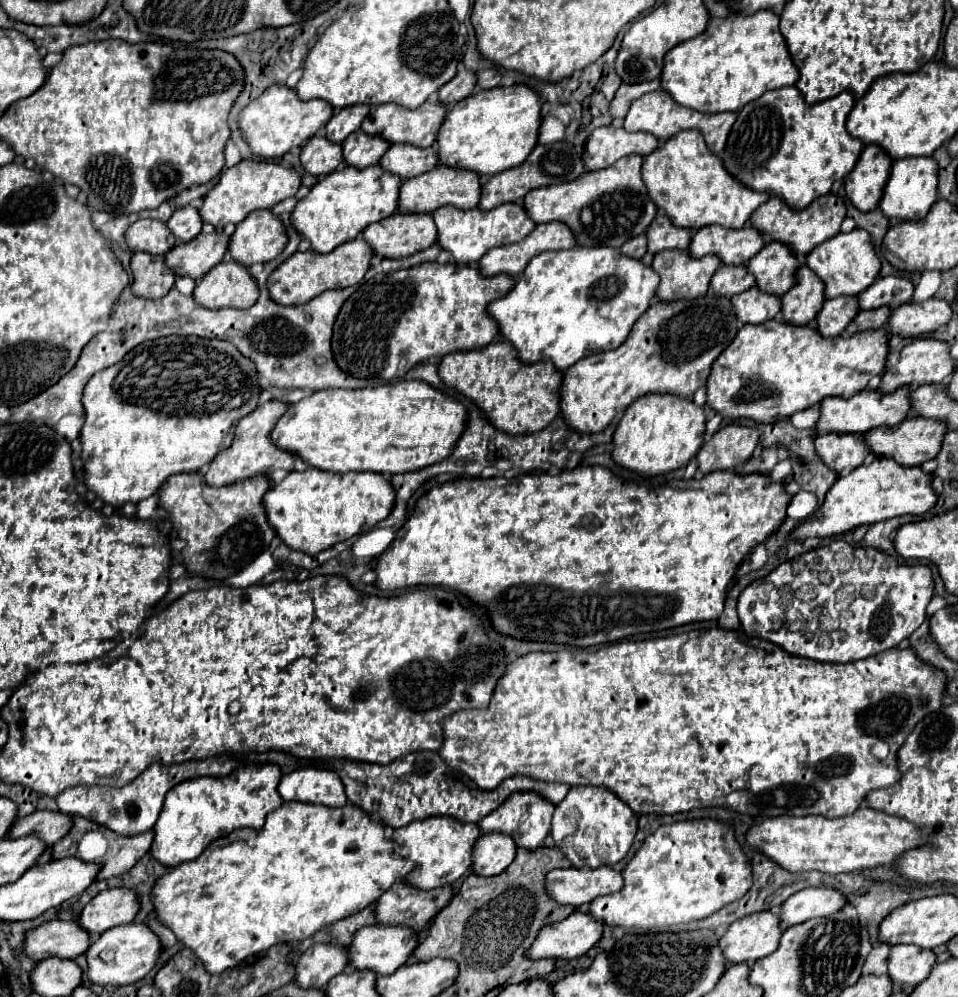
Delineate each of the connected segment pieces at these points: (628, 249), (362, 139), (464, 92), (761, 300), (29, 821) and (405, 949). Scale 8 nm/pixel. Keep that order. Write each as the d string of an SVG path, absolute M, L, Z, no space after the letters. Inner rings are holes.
M639 234L639 236L631 238L629 242L625 242L621 246L621 252L627 256L633 256L633 258L643 258L643 254L647 252L647 236Z
M357 130L343 142L343 156L349 166L367 168L371 164L377 164L389 150L389 146L391 144L387 144L385 138L367 136L363 130Z
M463 68L451 82L447 82L447 86L439 88L439 100L449 108L453 108L457 102L471 96L475 88L477 88L477 74L473 70Z
M757 286L731 298L737 318L743 324L759 324L775 318L781 312L781 300L775 294L761 292Z
M35 810L33 814L19 818L15 826L11 828L9 836L29 836L35 834L47 842L47 846L53 846L57 840L61 840L71 830L71 816L63 812L51 812L51 810Z
M373 924L365 926L359 932L355 932L355 938L349 946L349 960L355 970L375 970L377 974L393 974L397 968L401 968L413 950L419 944L419 934L411 930L409 926L387 926L387 924Z

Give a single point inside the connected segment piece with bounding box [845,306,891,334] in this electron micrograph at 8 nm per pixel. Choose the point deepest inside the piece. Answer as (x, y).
(871, 319)

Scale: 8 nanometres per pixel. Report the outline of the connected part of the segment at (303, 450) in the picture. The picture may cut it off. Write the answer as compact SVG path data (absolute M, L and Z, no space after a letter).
M423 380L375 388L327 388L291 404L273 430L273 442L327 472L405 474L443 462L465 432L467 408Z

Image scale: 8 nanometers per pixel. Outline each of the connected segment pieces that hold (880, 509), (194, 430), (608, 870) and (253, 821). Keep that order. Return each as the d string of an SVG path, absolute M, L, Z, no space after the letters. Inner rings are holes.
M875 458L863 466L857 466L853 472L839 476L835 486L827 492L827 498L819 510L815 510L799 528L791 534L795 540L807 538L831 538L843 532L849 532L857 526L875 524L903 514L925 514L937 504L937 494L931 486L933 476L919 466L905 468L891 458Z
M165 336L157 338L151 342L143 342L131 352L125 354L125 358L99 374L95 374L83 394L83 406L85 406L85 424L81 430L81 458L85 462L85 484L91 492L95 492L97 498L101 498L105 504L113 508L121 508L127 502L139 502L143 498L149 498L157 494L157 490L165 484L165 480L173 474L181 472L197 472L201 466L207 466L219 452L227 450L235 438L235 426L241 418L249 416L259 402L261 396L261 386L257 382L257 368L255 362L245 358L229 340L219 340L219 338L201 338L201 336Z
M611 866L553 870L551 876L547 876L547 892L559 904L571 904L577 908L593 902L597 896L619 892L621 888L623 876Z
M249 764L235 768L225 778L193 778L181 782L171 792L163 812L155 824L155 840L151 854L161 864L175 868L181 862L195 860L213 840L223 838L239 828L259 830L265 824L265 816L277 810L283 800L277 792L281 780L281 768L277 764Z

